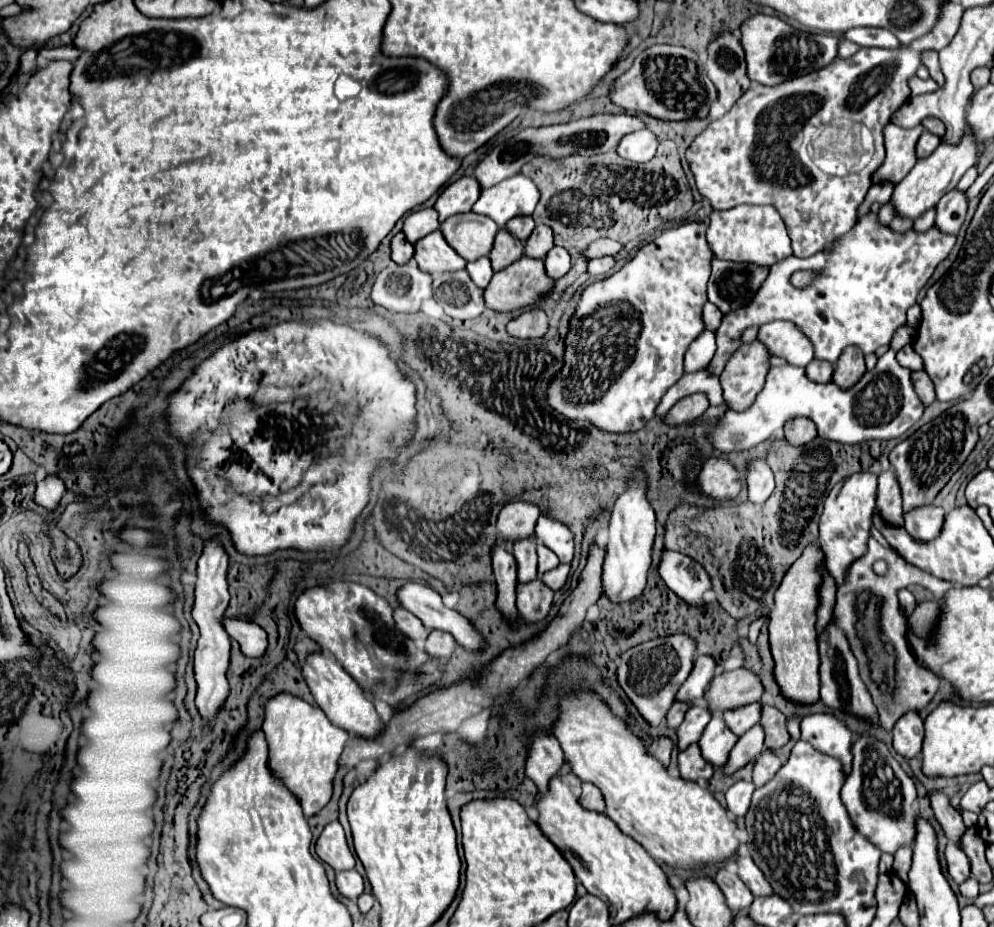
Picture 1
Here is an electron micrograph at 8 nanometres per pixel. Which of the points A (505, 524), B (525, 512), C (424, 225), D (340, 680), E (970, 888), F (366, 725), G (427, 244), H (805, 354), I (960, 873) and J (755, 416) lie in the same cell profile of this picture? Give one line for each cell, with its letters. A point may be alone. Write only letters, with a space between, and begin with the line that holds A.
A B
C
D F
E
G
H
I
J

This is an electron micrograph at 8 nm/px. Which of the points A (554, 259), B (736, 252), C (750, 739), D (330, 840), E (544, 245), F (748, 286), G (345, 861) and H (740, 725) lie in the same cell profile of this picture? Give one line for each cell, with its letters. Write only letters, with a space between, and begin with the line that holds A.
A
B
C
D G
E
F
H

